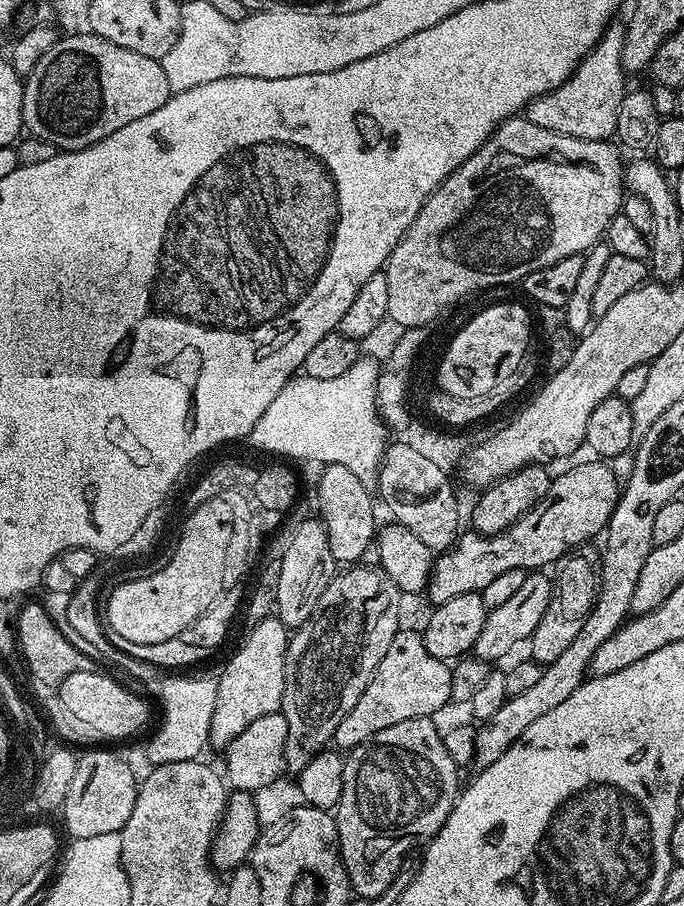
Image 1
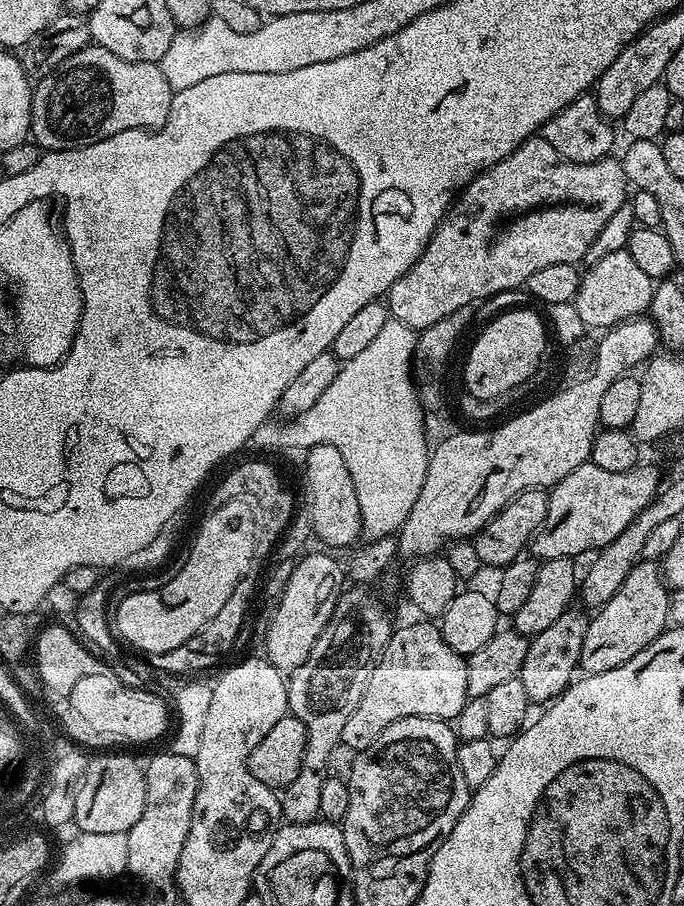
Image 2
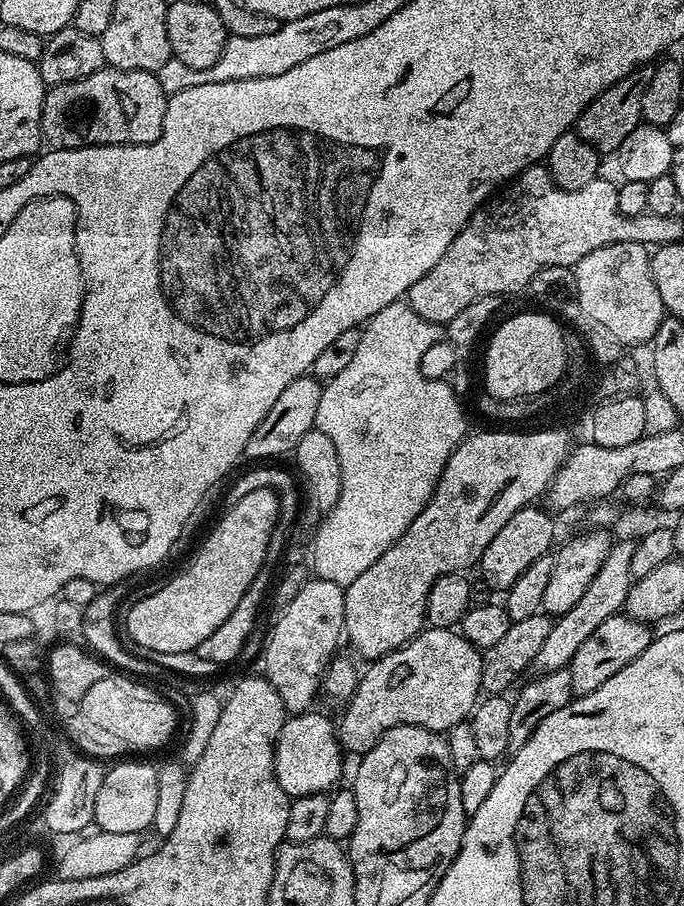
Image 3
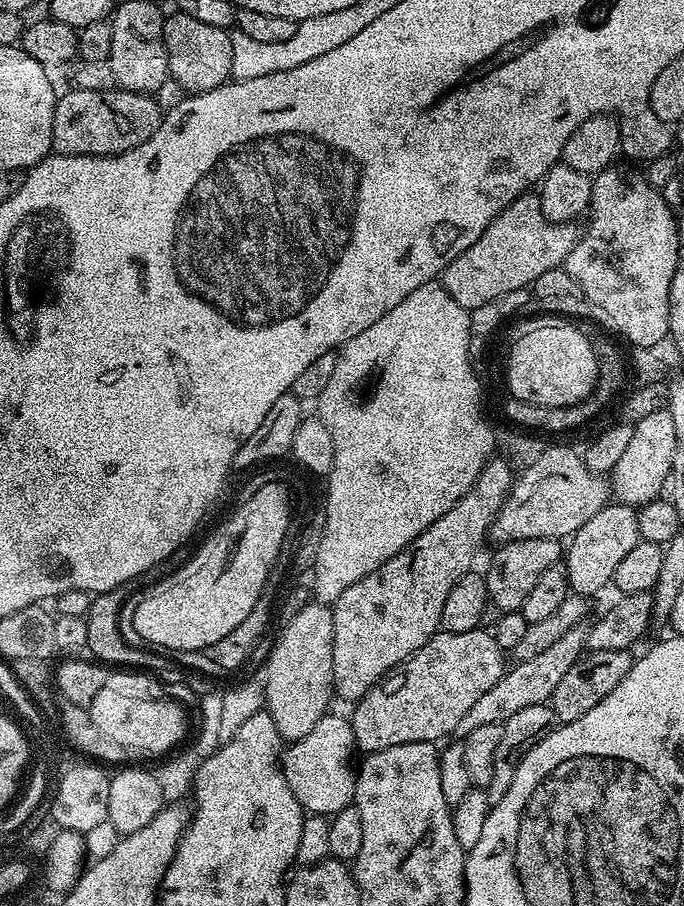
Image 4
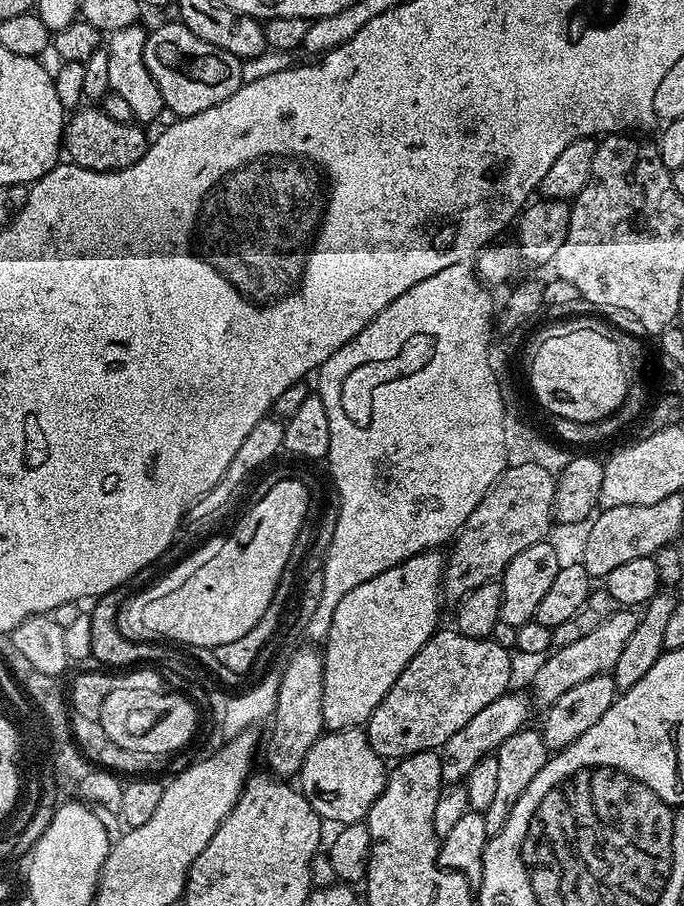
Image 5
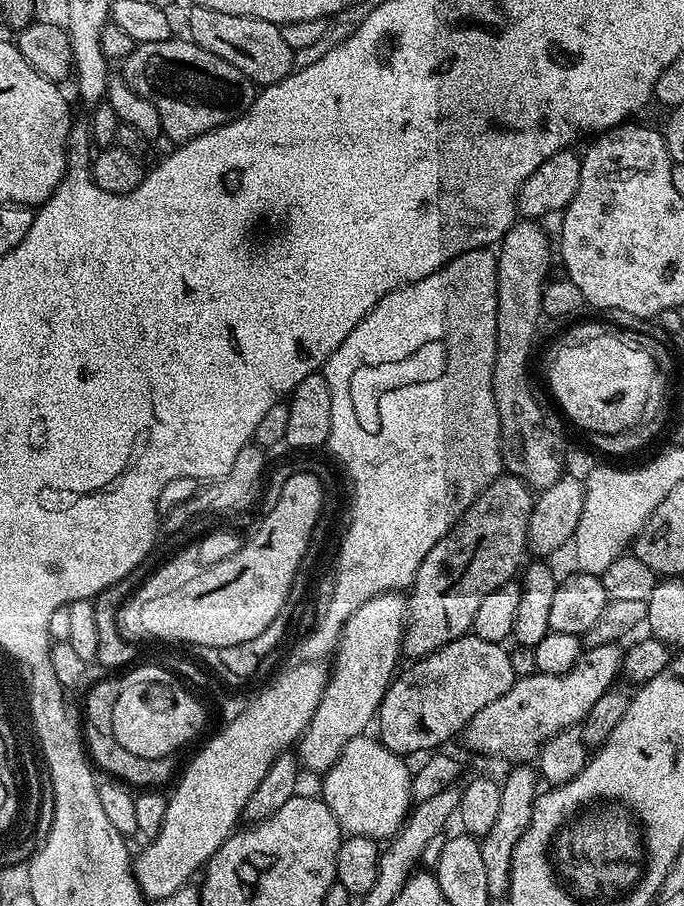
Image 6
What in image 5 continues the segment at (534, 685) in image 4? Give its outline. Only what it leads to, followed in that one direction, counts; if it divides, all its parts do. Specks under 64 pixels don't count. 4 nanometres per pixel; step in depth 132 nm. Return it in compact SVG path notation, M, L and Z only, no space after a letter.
M509 690L503 696L494 698L494 702L490 702L490 706L478 710L478 714L474 714L474 718L470 718L470 722L466 722L466 726L462 726L462 730L458 730L458 734L453 734L445 742L444 747L439 749L442 778L445 785L451 786L464 781L470 774L470 770L474 770L474 766L478 766L478 762L482 762L482 758L493 755L503 740L510 738L510 734L519 732L521 728L525 727L529 721L527 718L530 700L525 693L524 696L520 692Z

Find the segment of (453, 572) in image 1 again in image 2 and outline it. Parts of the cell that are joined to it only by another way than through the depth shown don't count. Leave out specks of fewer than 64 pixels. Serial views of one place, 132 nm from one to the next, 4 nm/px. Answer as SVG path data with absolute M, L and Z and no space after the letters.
M590 462L578 466L578 470L570 470L570 474L553 484L548 492L546 522L542 522L532 537L531 555L543 562L563 556L577 558L583 552L592 554L606 547L650 506L661 484L659 470L647 462L625 472L602 470L602 466Z

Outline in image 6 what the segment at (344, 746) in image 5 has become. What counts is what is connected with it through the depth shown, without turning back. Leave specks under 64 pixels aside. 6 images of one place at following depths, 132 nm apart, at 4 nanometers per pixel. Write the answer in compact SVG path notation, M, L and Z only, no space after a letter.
M375 735L356 736L338 754L338 762L323 773L322 799L345 833L368 836L377 842L387 841L404 827L414 804L413 773L408 772L405 757L391 752Z

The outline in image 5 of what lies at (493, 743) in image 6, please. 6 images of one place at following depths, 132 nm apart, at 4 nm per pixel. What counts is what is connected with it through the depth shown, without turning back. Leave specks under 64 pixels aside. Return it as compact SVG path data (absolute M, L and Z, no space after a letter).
M619 610L610 614L590 634L583 635L578 642L557 647L551 654L545 655L539 661L539 664L541 663L540 669L537 670L536 677L532 680L531 699L535 703L537 700L541 706L547 706L553 704L558 698L562 698L562 694L566 694L566 690L578 686L578 682L586 682L586 678L611 673L612 667L618 662L618 657L622 654L627 640L630 639L630 634L634 634L637 619L635 611Z

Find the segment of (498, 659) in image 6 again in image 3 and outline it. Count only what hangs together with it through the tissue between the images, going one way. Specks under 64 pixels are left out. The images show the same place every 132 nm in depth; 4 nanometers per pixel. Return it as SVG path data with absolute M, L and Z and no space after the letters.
M431 626L425 627L419 634L417 634L409 644L402 645L398 650L394 650L390 654L385 656L379 656L377 660L371 661L367 665L368 669L363 669L362 675L356 681L356 689L352 696L347 697L346 704L348 709L344 712L344 717L338 720L338 735L340 737L340 746L345 753L351 754L363 754L370 751L370 749L379 742L381 734L386 730L390 730L394 726L402 726L403 724L409 724L410 726L418 726L419 728L425 728L431 732L438 732L441 734L447 733L449 728L454 727L455 724L463 724L471 717L478 701L482 696L482 672L483 672L483 658L481 649L476 648L470 643L465 636L461 636L459 631L451 628L433 628Z

